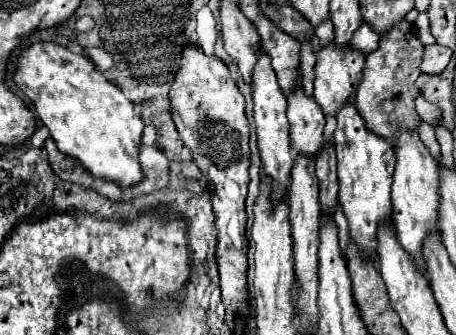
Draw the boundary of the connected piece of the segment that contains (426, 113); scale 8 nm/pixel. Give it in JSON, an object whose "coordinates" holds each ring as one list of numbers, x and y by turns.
{"coordinates":[[422,93,416,97,416,109,418,109,420,119,424,119,424,121,430,123,430,125,436,125,436,119,440,117,440,109,438,109,434,103,426,101,426,99,422,97]]}

